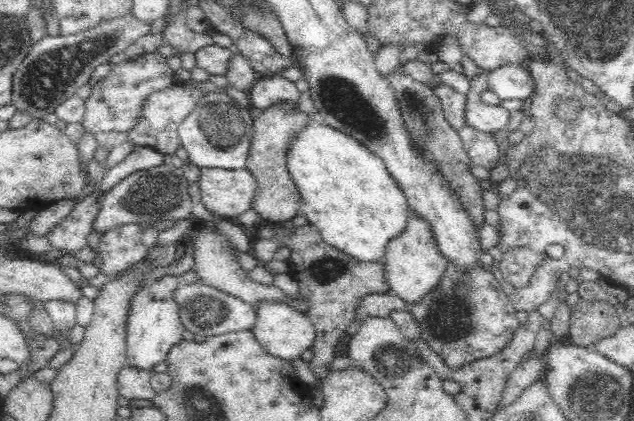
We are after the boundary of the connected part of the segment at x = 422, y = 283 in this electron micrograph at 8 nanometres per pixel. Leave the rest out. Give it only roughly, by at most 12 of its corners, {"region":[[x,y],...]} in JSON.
{"region":[[409,212],[383,258],[389,292],[416,305],[444,277],[429,223]]}

